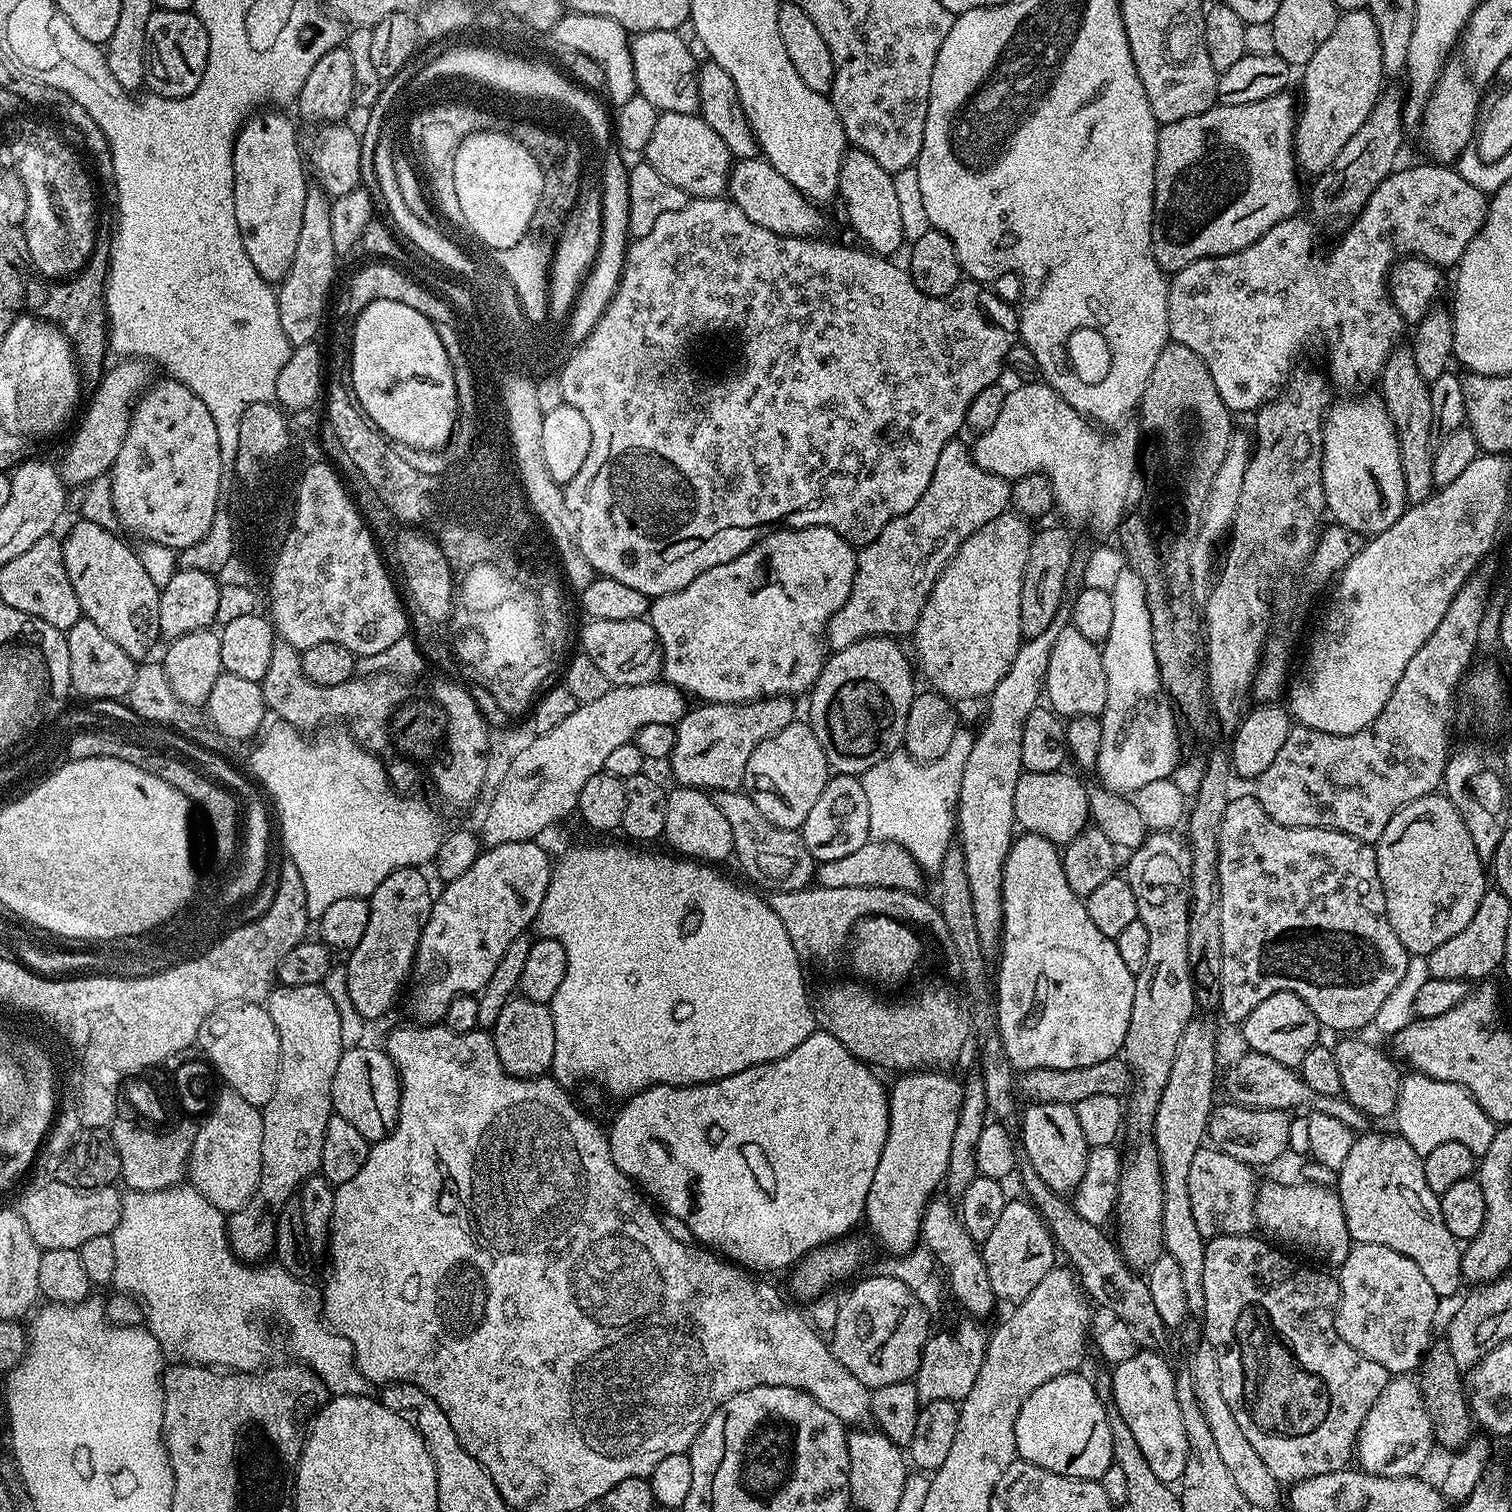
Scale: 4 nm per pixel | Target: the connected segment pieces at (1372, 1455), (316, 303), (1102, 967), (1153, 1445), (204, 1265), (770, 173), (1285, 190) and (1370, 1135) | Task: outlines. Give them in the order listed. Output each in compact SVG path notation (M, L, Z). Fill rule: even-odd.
M1400 1374L1389 1379L1386 1390L1374 1402L1366 1422L1362 1422L1360 1436L1356 1439L1355 1459L1363 1471L1375 1476L1414 1476L1423 1473L1424 1463L1434 1449L1432 1419L1424 1405L1420 1385L1411 1375Z
M310 186L303 202L302 229L298 236L297 249L291 260L290 270L279 283L276 301L278 318L283 333L293 347L311 343L320 332L320 323L324 320L324 307L328 304L328 291L336 280L336 260L338 253L334 250L334 238L330 231L330 210L332 205L324 208L329 197L322 200L322 192L316 196L316 186Z
M1024 832L1017 835L1012 842L1012 849L1006 858L1004 867L1004 930L998 945L1000 965L994 976L994 1001L996 1003L997 1028L1000 1031L1001 1042L1006 1052L1006 1058L1013 1069L1027 1070L1030 1068L1048 1067L1054 1070L1074 1070L1075 1067L1093 1066L1095 1063L1110 1059L1123 1049L1126 1030L1130 1026L1130 1006L1134 1002L1134 986L1136 977L1126 970L1126 962L1118 955L1118 946L1113 937L1102 934L1094 922L1090 922L1090 914L1086 910L1084 900L1070 890L1068 879L1064 873L1062 852L1057 845L1034 832Z
M1138 1350L1134 1358L1126 1358L1126 1362L1115 1365L1111 1369L1112 1398L1118 1406L1118 1414L1130 1426L1130 1434L1138 1442L1142 1455L1146 1457L1146 1463L1163 1484L1172 1486L1183 1477L1186 1470L1186 1426L1182 1426L1182 1410L1178 1410L1178 1398L1176 1397L1176 1372L1166 1361L1160 1357L1156 1350Z
M177 1186L166 1190L154 1190L153 1192L125 1191L120 1197L122 1210L118 1218L118 1226L112 1231L114 1242L114 1278L111 1287L118 1292L124 1292L127 1296L133 1296L144 1306L146 1313L146 1327L154 1334L154 1338L160 1343L160 1351L169 1361L182 1364L202 1364L211 1366L217 1370L231 1370L234 1372L255 1372L265 1367L264 1359L268 1356L268 1323L277 1320L288 1331L288 1348L293 1352L295 1359L305 1368L311 1368L314 1374L328 1387L332 1396L363 1396L369 1391L370 1385L367 1378L360 1372L356 1359L352 1353L350 1342L346 1342L344 1336L333 1332L326 1323L322 1311L322 1292L319 1287L312 1284L304 1284L303 1279L292 1276L287 1270L275 1262L248 1262L232 1253L228 1245L228 1226L225 1213L220 1212L208 1201L204 1195L191 1186Z
M763 158L736 160L732 165L732 173L728 175L727 195L754 222L754 226L762 226L762 230L774 230L774 234L783 236L807 236L816 238L821 235L820 227L824 224L824 216L819 207L808 200L774 166L770 166Z
M1285 90L1274 94L1270 98L1262 98L1262 102L1246 102L1245 104L1222 104L1217 103L1210 110L1206 110L1202 114L1194 114L1190 118L1182 118L1178 122L1170 122L1169 124L1159 125L1156 137L1158 138L1158 146L1156 147L1156 165L1154 166L1154 218L1152 219L1152 249L1154 250L1154 258L1160 263L1161 268L1165 273L1175 274L1181 272L1190 262L1201 260L1207 256L1225 256L1226 254L1234 254L1238 250L1242 250L1246 246L1250 246L1258 238L1262 238L1262 234L1266 234L1266 230L1270 230L1274 226L1278 226L1278 222L1288 220L1292 216L1297 215L1300 209L1300 184L1296 181L1298 177L1298 165L1296 163L1296 154L1294 151L1294 137L1296 134L1296 118L1298 115L1297 105L1294 103L1294 96L1292 100L1291 91Z
M1369 1130L1357 1135L1348 1145L1346 1162L1338 1166L1340 1177L1334 1183L1335 1191L1342 1202L1342 1210L1346 1218L1346 1230L1353 1242L1358 1244L1373 1244L1374 1246L1390 1246L1390 1250L1398 1250L1398 1254L1406 1254L1422 1275L1438 1298L1452 1296L1462 1285L1460 1275L1460 1257L1462 1255L1461 1241L1456 1240L1446 1230L1446 1222L1442 1222L1442 1206L1437 1192L1430 1190L1424 1173L1424 1161L1421 1153L1410 1146L1403 1136L1393 1134L1387 1136L1384 1132Z

